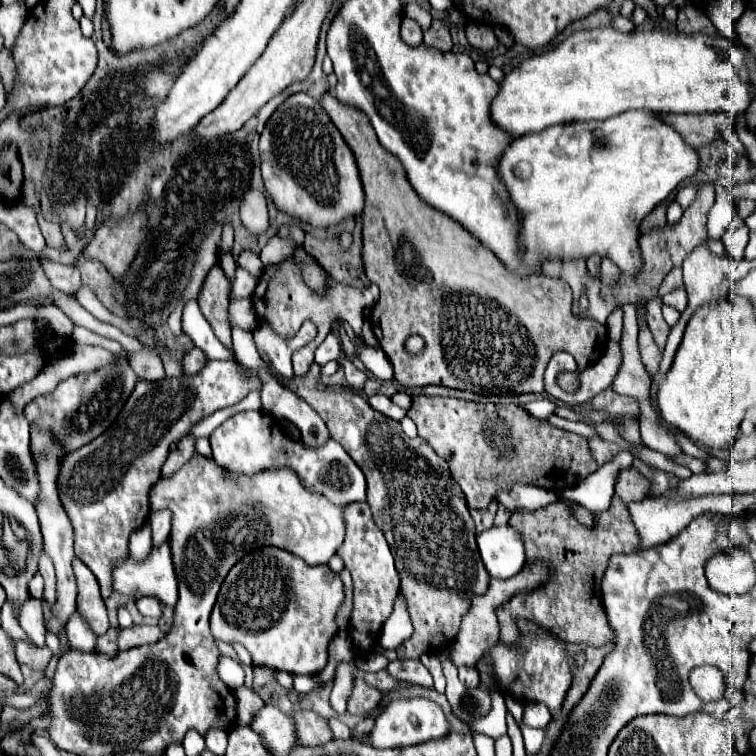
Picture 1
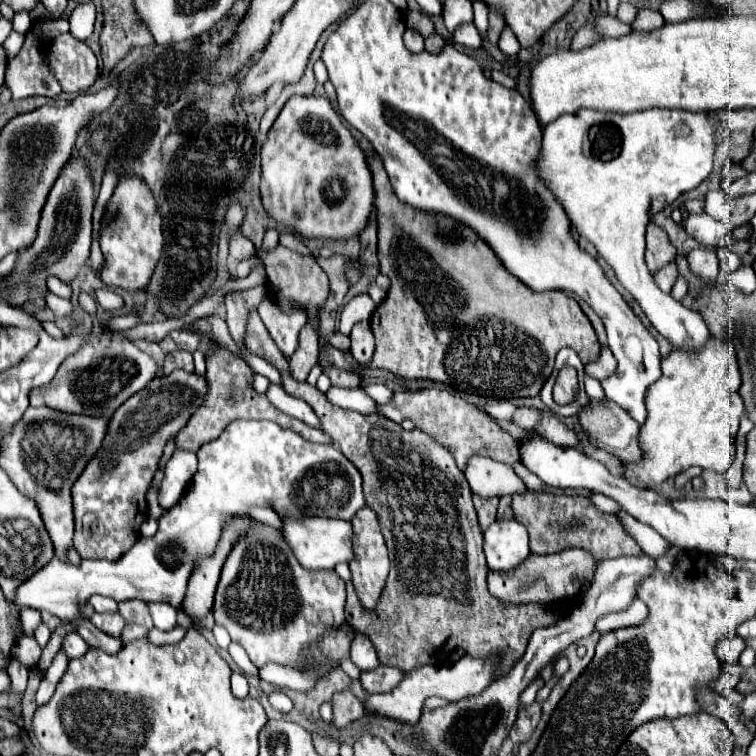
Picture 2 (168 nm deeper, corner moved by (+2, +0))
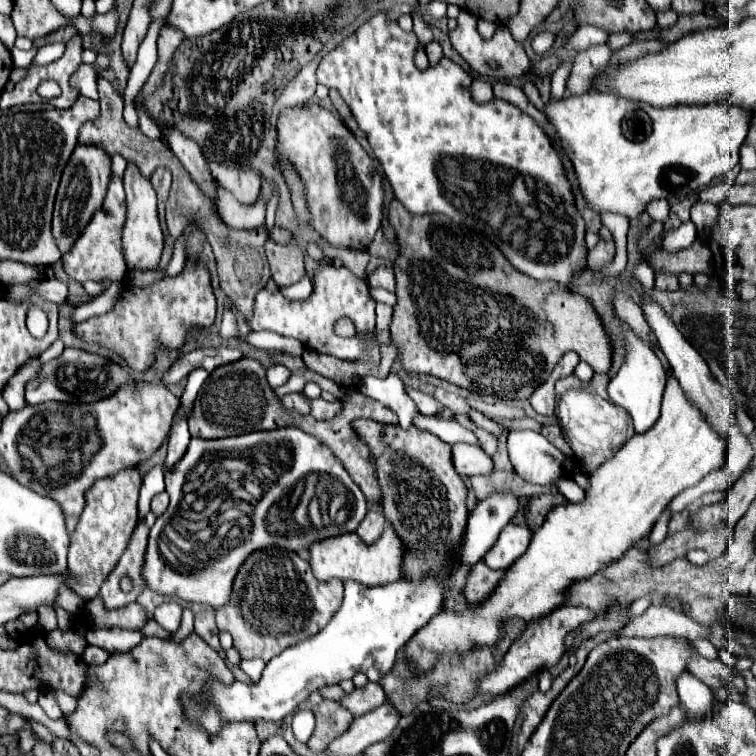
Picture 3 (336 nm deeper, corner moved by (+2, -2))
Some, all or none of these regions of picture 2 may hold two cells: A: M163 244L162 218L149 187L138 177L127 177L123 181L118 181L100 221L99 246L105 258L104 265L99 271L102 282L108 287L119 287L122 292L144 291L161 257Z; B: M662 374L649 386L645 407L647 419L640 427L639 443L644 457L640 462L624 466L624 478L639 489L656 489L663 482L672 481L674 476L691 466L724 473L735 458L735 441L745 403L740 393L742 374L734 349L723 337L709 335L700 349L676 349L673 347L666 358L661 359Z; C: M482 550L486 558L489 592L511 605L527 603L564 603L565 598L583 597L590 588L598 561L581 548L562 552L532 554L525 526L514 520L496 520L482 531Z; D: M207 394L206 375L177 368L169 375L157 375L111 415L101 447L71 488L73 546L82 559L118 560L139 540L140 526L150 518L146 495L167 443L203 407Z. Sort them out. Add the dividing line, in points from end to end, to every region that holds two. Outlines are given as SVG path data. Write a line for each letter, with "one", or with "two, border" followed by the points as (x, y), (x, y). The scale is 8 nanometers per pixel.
A: one
B: one
C: two, border (531, 554), (513, 569), (501, 572), (498, 570), (488, 571)
D: one

